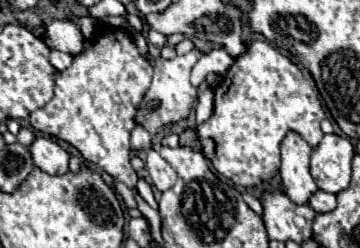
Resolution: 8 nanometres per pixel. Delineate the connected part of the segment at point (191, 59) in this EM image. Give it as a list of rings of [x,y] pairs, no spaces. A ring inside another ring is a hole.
[[[193,49],[193,51],[189,51],[185,55],[177,55],[173,59],[155,57],[151,87],[147,89],[145,97],[141,99],[141,105],[137,107],[137,117],[135,117],[137,125],[143,125],[151,135],[159,135],[173,123],[189,117],[189,113],[193,111],[195,101],[197,101],[197,87],[191,85],[189,75],[191,75],[191,67],[194,67],[200,56],[201,53],[197,49]],[[151,101],[157,101],[157,107],[151,107],[149,105]]]

